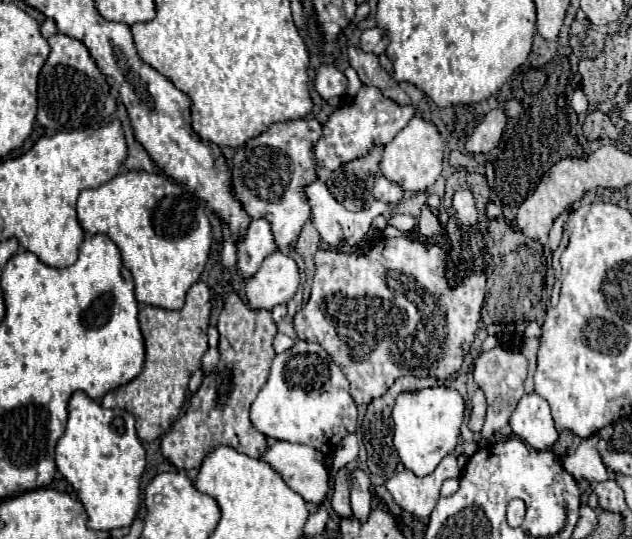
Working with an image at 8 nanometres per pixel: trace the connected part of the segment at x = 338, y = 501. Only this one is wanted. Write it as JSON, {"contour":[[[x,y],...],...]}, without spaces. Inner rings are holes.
{"contour":[[[341,469],[335,477],[333,483],[333,495],[331,495],[331,507],[335,511],[337,517],[351,517],[351,505],[349,505],[349,479],[347,479],[347,471]]]}

